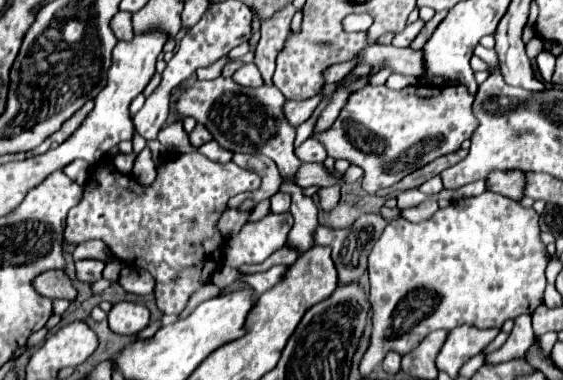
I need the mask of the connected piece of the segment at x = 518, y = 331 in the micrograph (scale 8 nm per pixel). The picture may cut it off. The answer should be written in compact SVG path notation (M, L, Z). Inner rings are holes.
M523 314L521 318L515 318L515 326L513 326L513 332L509 334L509 340L497 352L487 354L485 362L505 362L517 356L525 356L533 340L535 340L535 334L531 328L531 316Z

